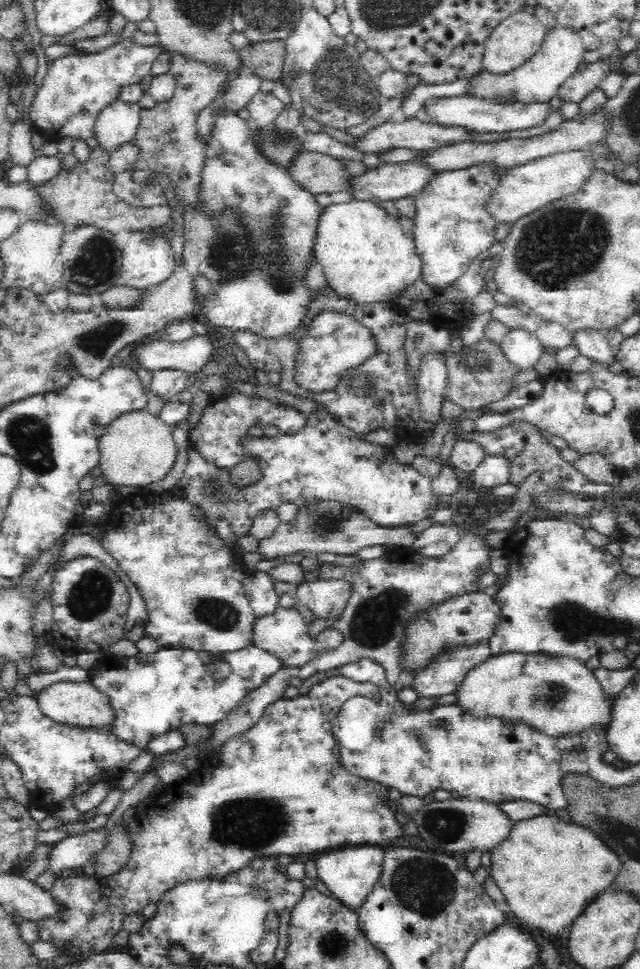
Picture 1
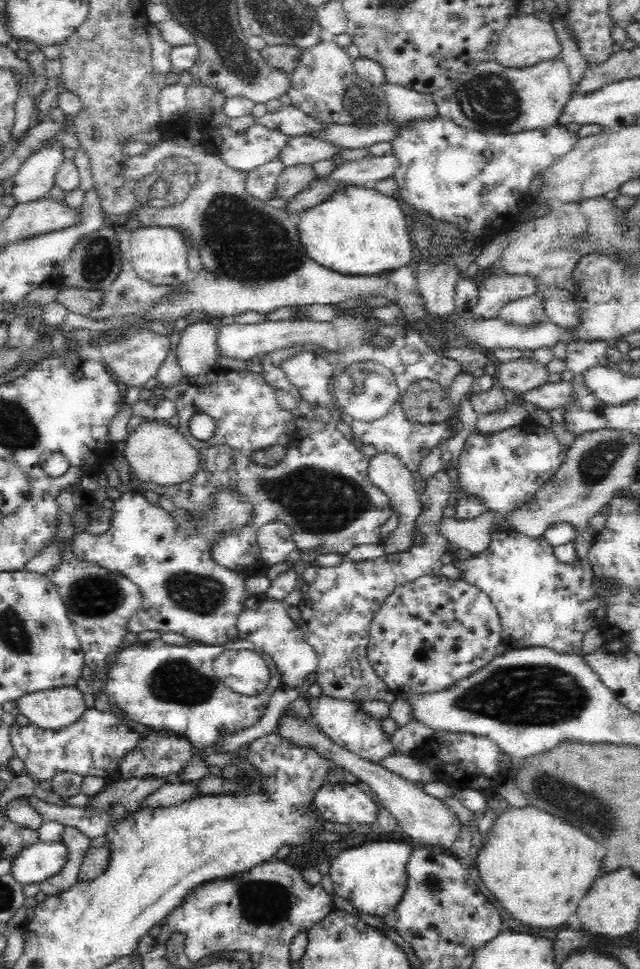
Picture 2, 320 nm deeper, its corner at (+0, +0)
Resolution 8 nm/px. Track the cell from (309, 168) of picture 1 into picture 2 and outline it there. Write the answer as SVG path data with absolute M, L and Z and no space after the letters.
M313 163L287 166L276 182L276 196L288 201L308 188L316 178Z

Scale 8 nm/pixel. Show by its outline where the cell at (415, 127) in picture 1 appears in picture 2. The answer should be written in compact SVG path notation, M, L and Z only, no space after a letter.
M314 135L294 136L278 154L284 166L310 164L322 160L334 160L344 147Z

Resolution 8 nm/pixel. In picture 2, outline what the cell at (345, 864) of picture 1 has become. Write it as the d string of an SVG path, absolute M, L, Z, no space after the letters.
M370 841L343 850L330 860L329 875L336 894L350 900L364 914L380 916L388 914L404 894L406 863L412 848L402 841Z

